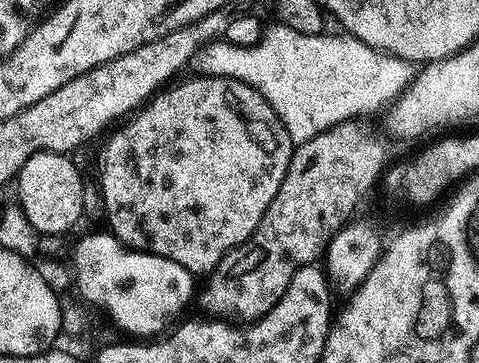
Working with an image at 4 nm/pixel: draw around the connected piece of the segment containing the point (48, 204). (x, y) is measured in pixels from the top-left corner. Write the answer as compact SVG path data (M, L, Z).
M43 150L39 154L29 156L25 164L20 168L17 175L19 182L18 205L23 207L29 224L40 235L62 234L66 235L67 230L75 226L79 217L84 217L83 191L85 182L79 175L77 167L71 163L72 159L66 154L54 154Z

